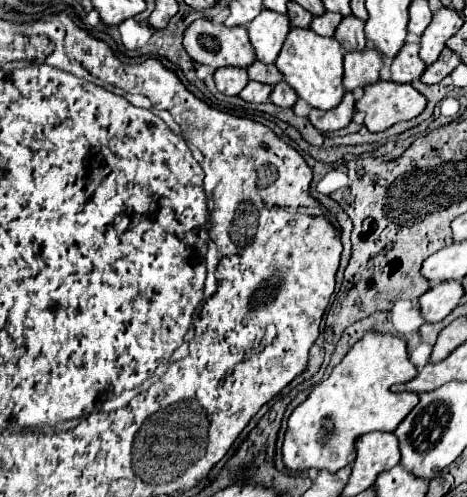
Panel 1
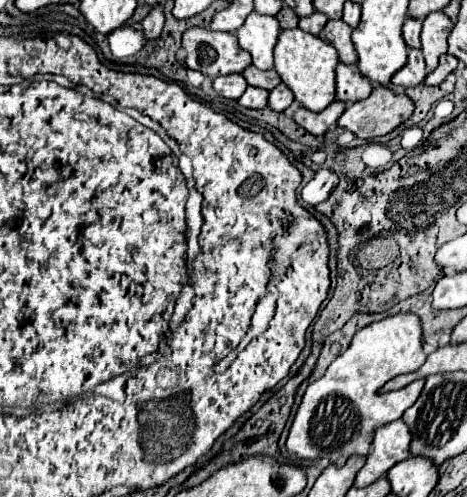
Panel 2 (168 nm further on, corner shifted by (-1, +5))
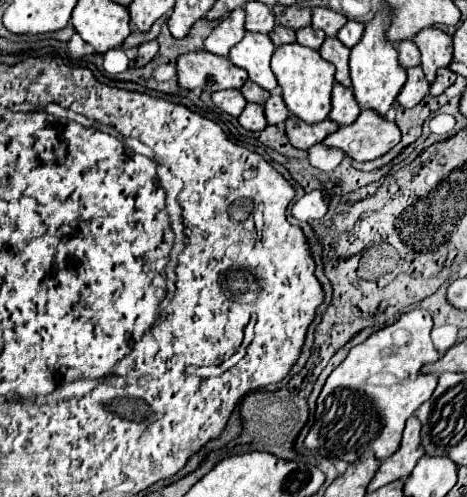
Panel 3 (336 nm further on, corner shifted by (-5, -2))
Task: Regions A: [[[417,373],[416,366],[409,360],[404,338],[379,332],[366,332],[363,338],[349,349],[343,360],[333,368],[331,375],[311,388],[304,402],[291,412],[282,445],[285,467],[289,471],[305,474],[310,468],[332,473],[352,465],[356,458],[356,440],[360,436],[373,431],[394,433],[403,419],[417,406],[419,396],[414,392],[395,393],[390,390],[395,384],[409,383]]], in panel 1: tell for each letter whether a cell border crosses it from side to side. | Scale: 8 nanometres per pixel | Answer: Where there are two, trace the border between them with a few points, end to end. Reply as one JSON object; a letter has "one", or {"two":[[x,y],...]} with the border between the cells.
{"A":"one"}

